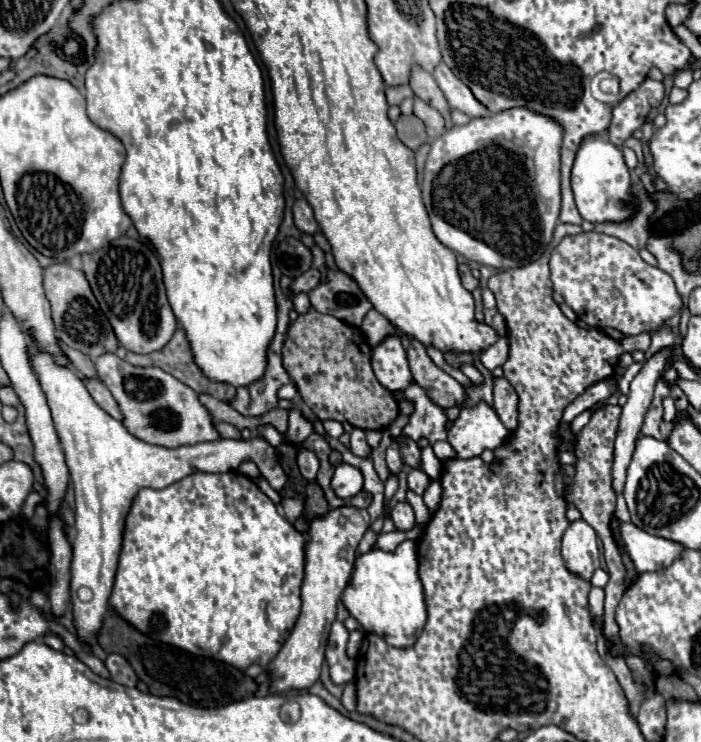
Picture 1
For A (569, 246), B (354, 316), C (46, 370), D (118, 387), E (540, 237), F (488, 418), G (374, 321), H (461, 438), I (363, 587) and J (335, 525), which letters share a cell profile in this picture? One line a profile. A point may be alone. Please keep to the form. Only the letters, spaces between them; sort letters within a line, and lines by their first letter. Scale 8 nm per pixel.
A
B
C
D
E
F H
G
I
J

